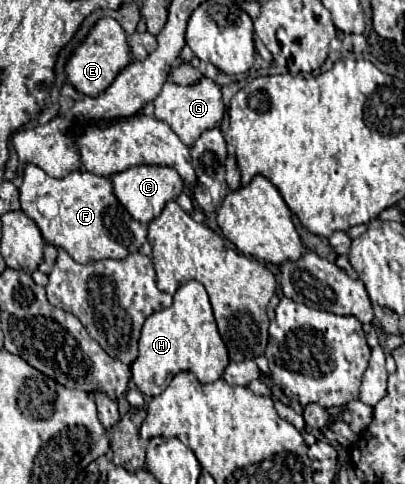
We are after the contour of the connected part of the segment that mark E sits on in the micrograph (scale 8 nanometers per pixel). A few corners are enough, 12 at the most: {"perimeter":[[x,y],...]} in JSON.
{"perimeter":[[102,18],[68,60],[70,84],[98,96],[132,62],[126,32]]}

